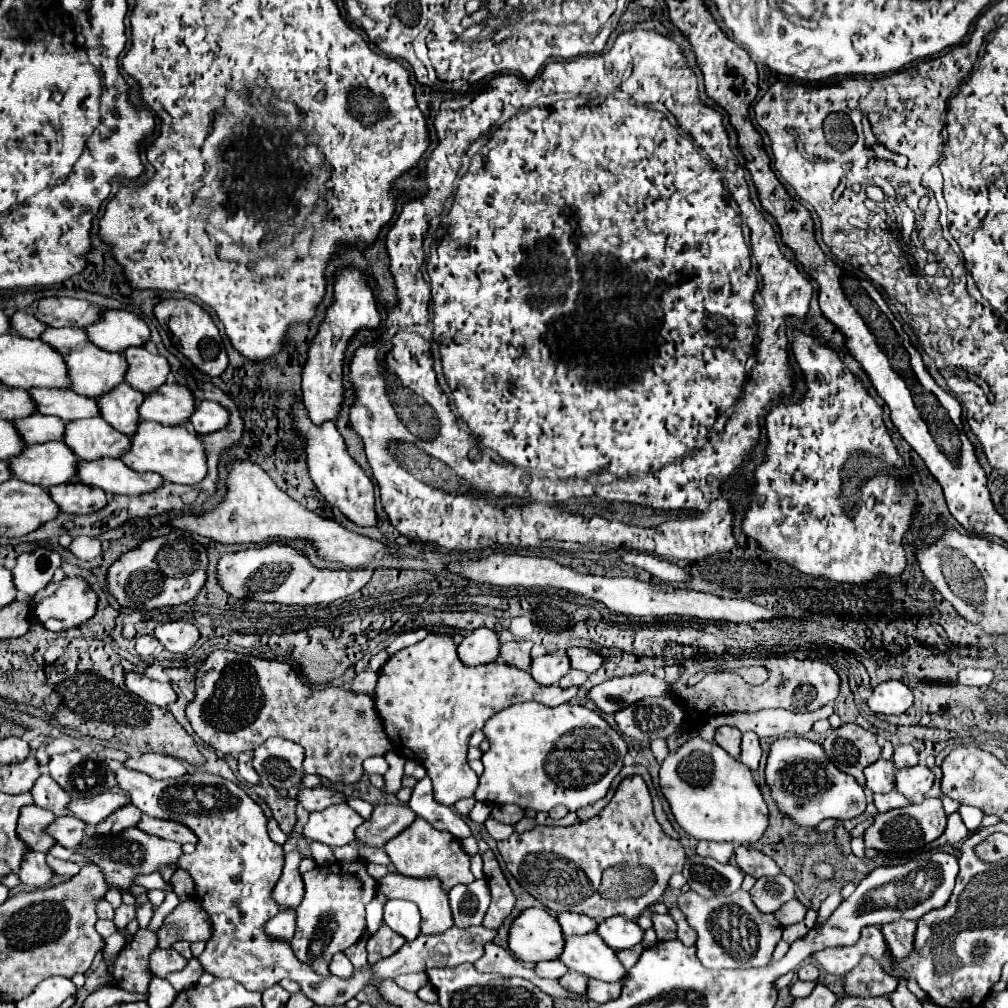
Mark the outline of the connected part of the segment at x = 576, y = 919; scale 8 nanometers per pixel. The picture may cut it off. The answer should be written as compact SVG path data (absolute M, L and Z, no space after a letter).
M559 912L557 922L563 930L565 936L573 936L573 934L587 934L593 932L597 928L597 922L587 918L585 914L573 914L573 912Z

